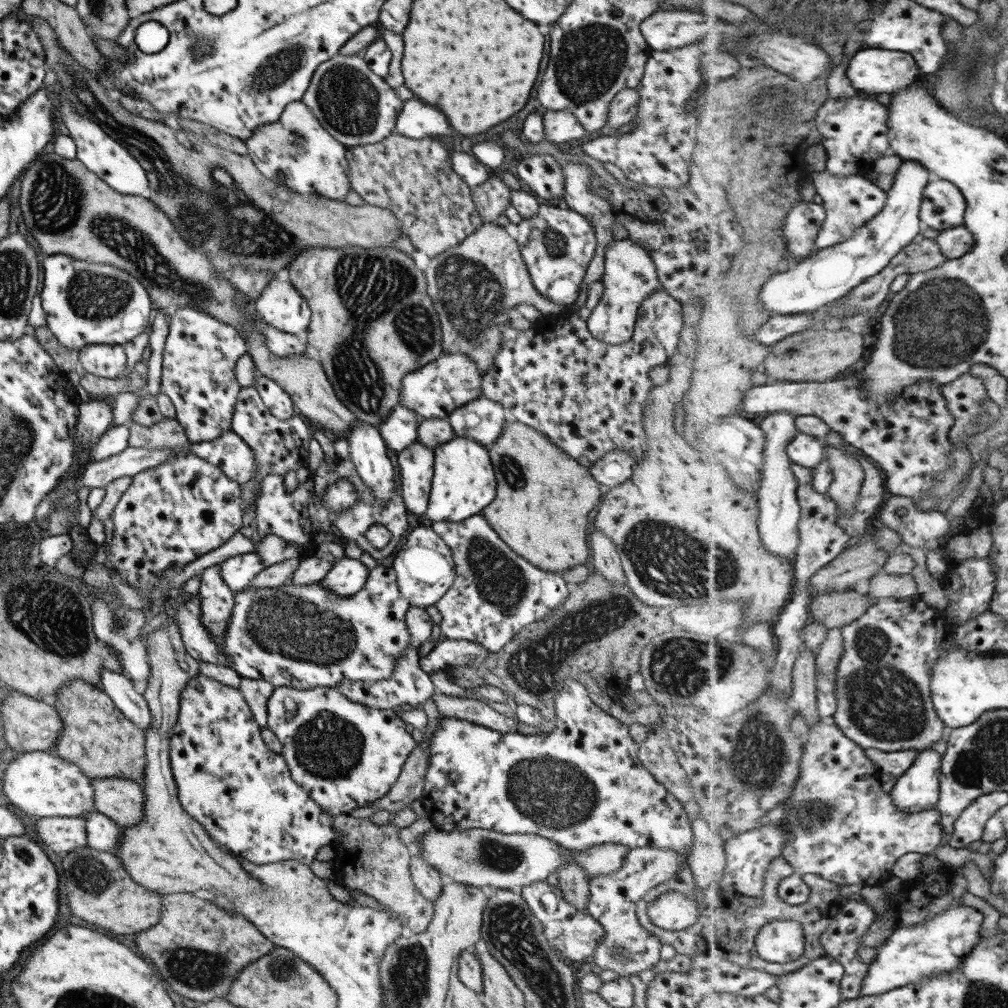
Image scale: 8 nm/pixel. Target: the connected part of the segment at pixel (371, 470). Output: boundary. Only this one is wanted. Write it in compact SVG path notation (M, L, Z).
M359 419L356 420L354 427L346 434L348 444L348 458L353 463L357 474L362 478L366 487L372 490L372 495L376 498L377 504L387 504L386 502L392 495L393 488L393 466L389 463L386 446L379 434L379 431L365 424Z

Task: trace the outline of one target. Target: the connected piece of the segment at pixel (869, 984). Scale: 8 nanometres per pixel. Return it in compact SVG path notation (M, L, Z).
M951 907L912 927L898 928L887 942L879 947L875 960L863 983L863 996L881 995L896 988L924 981L927 977L960 969L962 962L975 948L976 933L981 930L985 914L969 907Z

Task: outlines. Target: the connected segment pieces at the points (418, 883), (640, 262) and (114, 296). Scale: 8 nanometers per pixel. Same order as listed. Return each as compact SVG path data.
M419 849L409 861L409 872L417 892L433 902L440 894L442 877L423 858L419 858Z
M629 238L613 240L603 253L603 277L600 281L603 283L604 292L588 316L587 330L595 340L601 340L605 344L623 344L634 332L634 319L638 307L653 292L661 290L655 264L643 246L632 242Z
M63 254L41 256L39 263L43 271L43 287L38 296L46 317L46 327L65 348L80 349L92 344L123 345L151 323L154 307L146 288L127 272L109 264L87 263Z

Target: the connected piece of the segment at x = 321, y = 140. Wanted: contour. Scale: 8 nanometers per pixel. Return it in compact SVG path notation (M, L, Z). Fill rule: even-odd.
M300 100L291 102L281 111L275 122L258 126L244 141L247 152L257 170L268 179L281 183L284 187L300 195L321 195L325 199L343 201L348 187L348 166L345 154L347 147L339 144L330 133L319 124L313 113Z

